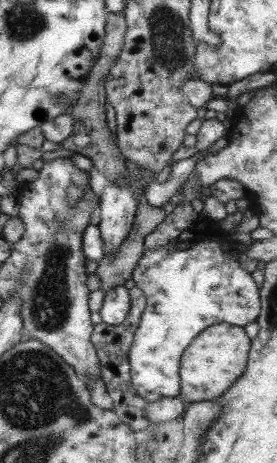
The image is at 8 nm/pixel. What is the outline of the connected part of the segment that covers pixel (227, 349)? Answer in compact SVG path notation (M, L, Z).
M216 323L202 331L183 354L182 398L187 404L215 401L228 391L247 370L250 338L244 327L228 323Z

